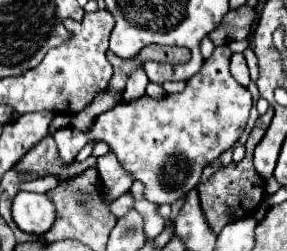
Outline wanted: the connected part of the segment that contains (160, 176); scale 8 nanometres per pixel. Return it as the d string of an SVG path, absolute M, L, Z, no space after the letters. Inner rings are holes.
M219 46L213 50L213 54L203 62L201 70L187 82L185 90L179 94L167 94L159 100L141 96L133 102L119 102L105 114L101 114L89 132L79 132L75 128L63 128L55 134L55 142L59 148L59 160L63 166L69 166L79 150L87 142L107 142L111 152L117 156L121 166L125 166L125 172L139 180L145 190L145 198L153 204L173 204L179 198L185 198L193 188L197 188L199 178L203 174L203 168L209 166L215 158L219 158L225 150L233 148L239 136L245 130L249 110L253 106L251 94L245 86L241 86L229 72L229 58L231 50L227 46Z

